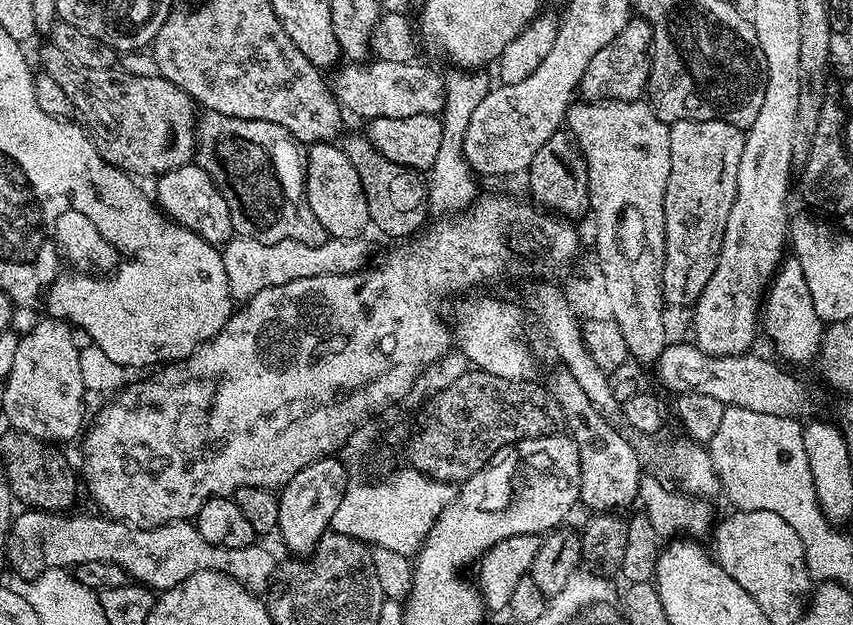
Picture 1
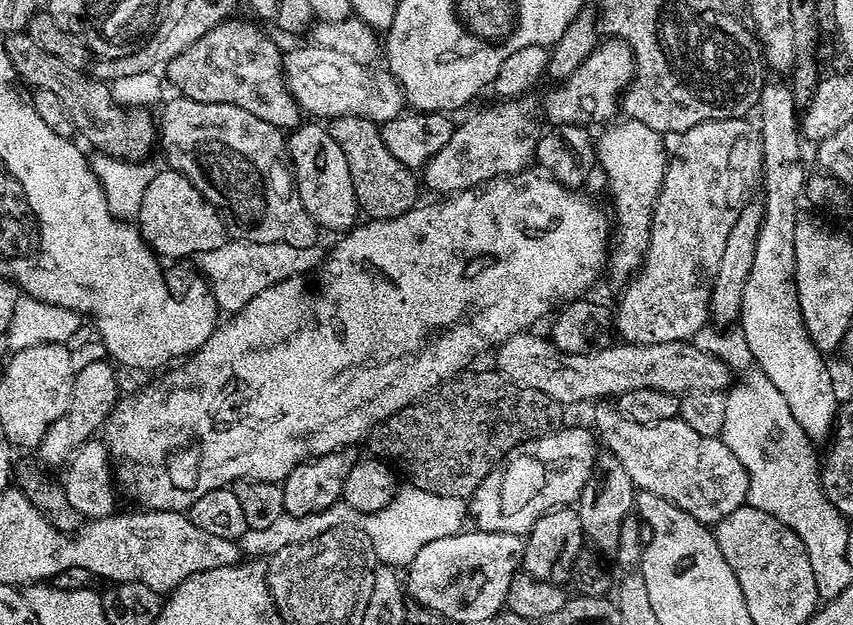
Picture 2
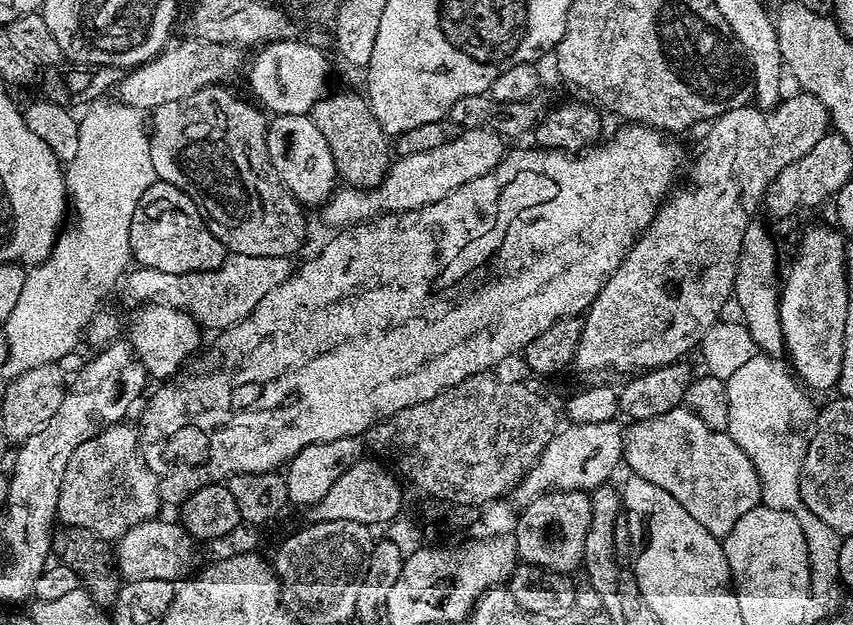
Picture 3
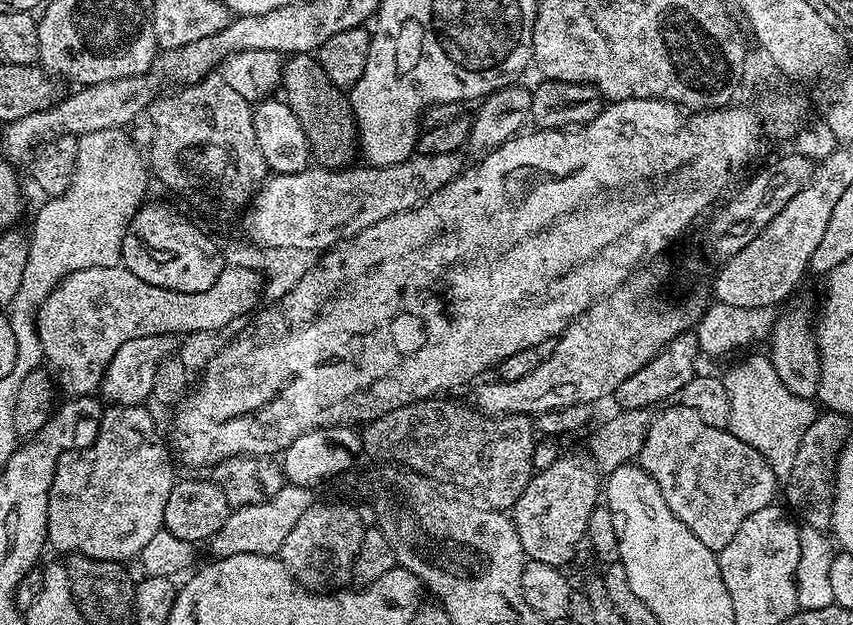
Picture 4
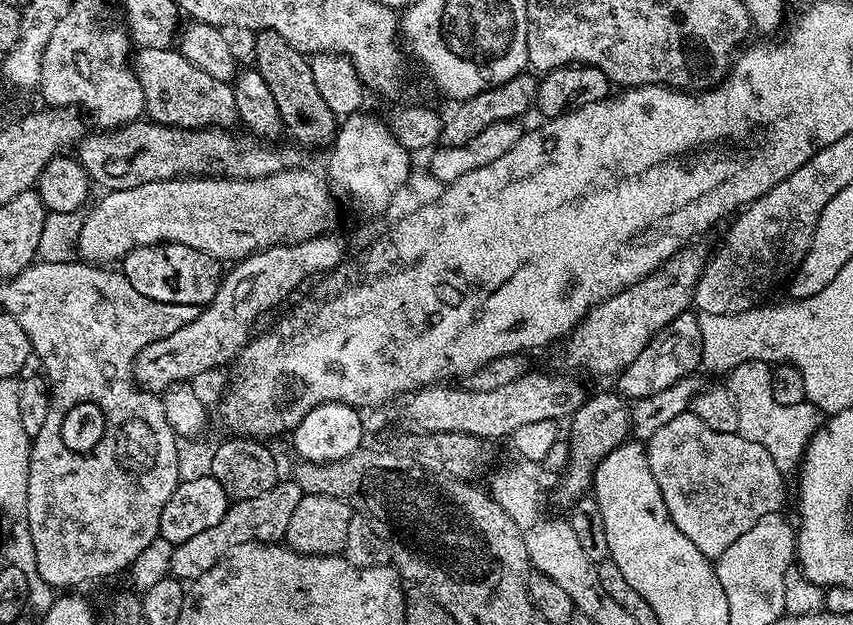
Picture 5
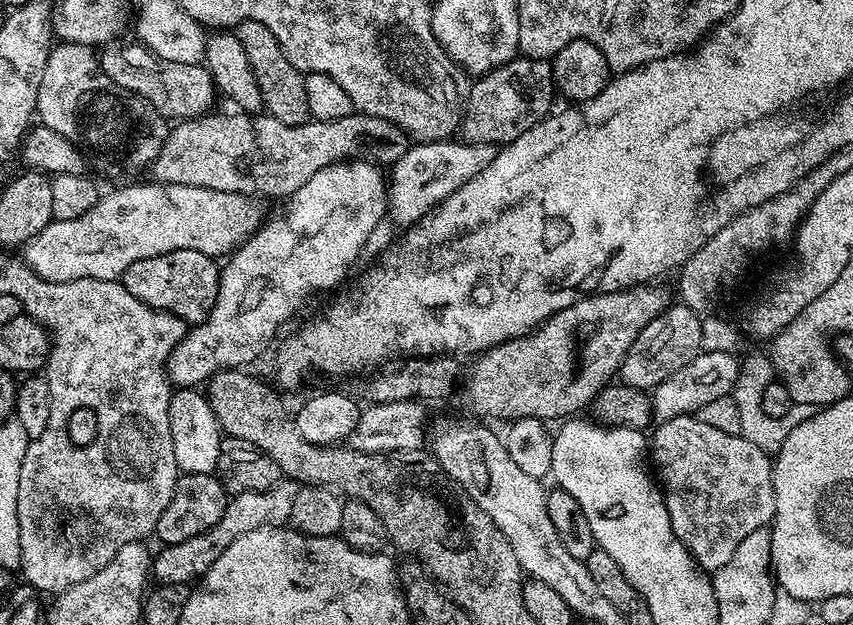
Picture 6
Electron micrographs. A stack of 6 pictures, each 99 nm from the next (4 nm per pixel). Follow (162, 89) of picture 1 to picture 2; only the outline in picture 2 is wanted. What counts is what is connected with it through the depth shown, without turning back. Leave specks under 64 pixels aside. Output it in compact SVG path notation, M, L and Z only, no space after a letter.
M27 31L7 33L3 37L2 46L17 77L25 85L28 83L29 89L54 90L54 94L62 98L62 106L66 106L77 133L81 137L84 135L97 153L120 160L144 162L149 159L148 147L157 143L158 128L147 107L121 107L113 103L111 90L105 81L91 79L85 73L84 77L79 67L38 46L38 42L34 42Z

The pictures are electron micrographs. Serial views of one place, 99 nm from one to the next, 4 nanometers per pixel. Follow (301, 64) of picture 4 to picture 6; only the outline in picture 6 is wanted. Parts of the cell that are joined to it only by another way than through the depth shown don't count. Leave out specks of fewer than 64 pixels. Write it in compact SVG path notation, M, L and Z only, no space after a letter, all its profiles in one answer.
M243 20L235 25L234 34L238 42L242 42L242 50L246 50L246 58L250 58L250 70L254 70L254 78L258 78L260 103L263 111L269 116L278 118L278 122L286 122L286 126L306 124L310 117L306 102L305 73L297 70L286 58L278 38L262 22Z

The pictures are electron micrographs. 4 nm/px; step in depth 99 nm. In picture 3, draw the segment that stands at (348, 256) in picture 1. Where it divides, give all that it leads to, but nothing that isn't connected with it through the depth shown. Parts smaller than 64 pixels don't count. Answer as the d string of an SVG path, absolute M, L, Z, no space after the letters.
M232 254L224 259L222 266L209 272L162 274L162 270L137 267L127 273L126 282L128 280L128 288L132 291L133 298L140 300L136 302L147 302L149 305L161 308L174 308L178 312L188 313L201 329L223 330L242 322L242 318L246 318L246 314L250 314L250 310L254 310L254 306L262 302L263 296L270 294L274 286L282 286L282 282L286 282L286 278L290 278L293 271L294 260L291 256L237 256Z

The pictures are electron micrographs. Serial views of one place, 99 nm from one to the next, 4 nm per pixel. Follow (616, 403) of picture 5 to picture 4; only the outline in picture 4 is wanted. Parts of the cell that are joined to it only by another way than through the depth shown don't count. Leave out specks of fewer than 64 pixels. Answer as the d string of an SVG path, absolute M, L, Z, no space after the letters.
M557 455L550 466L533 475L514 502L510 510L512 525L518 530L518 542L522 542L522 553L528 560L564 566L576 547L585 543L592 511L598 507L596 495L601 495L602 480L597 469L584 460L580 456Z

